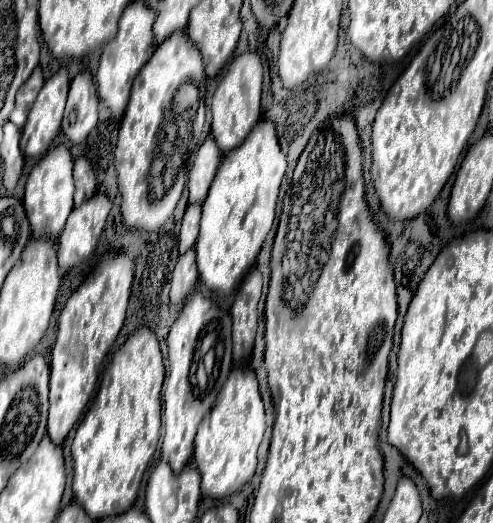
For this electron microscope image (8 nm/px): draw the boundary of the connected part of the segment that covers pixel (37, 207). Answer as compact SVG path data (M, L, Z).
M64 144L50 148L42 160L30 170L26 188L24 188L24 210L32 226L34 236L50 236L56 240L64 228L64 222L68 214L72 212L72 194L74 194L74 182L72 182L72 156Z

